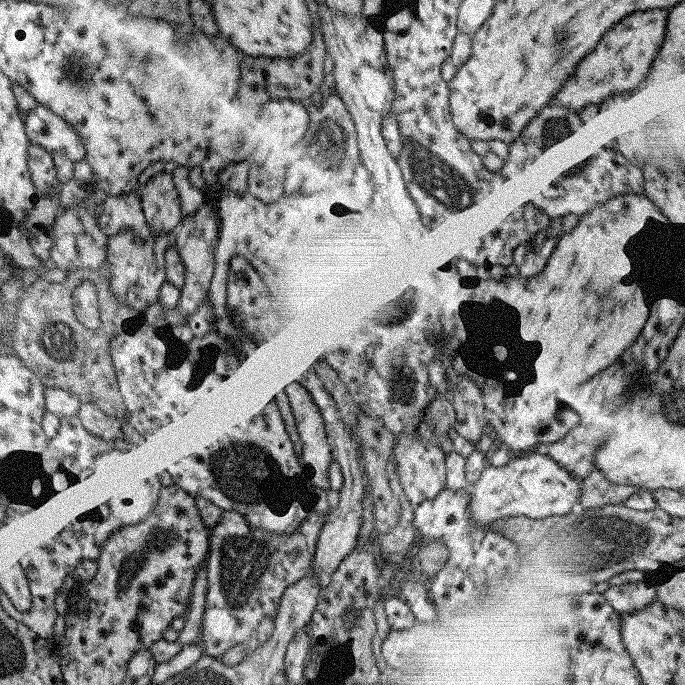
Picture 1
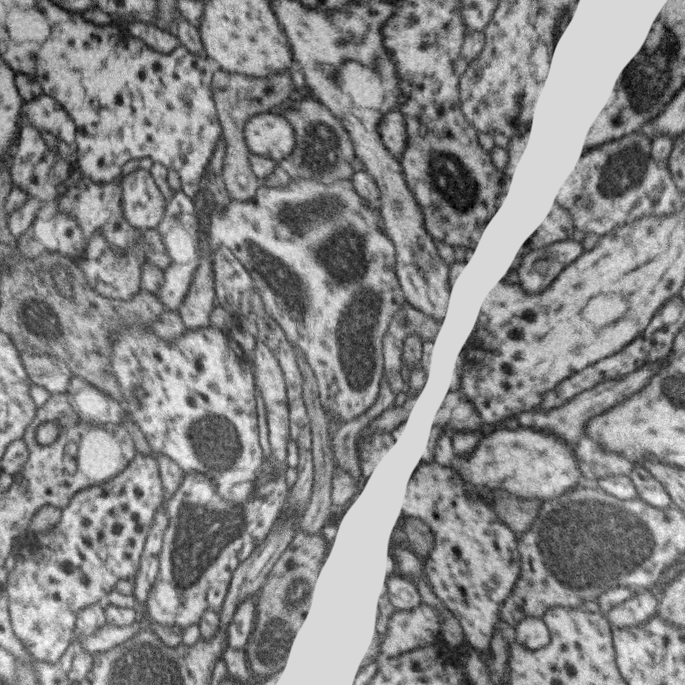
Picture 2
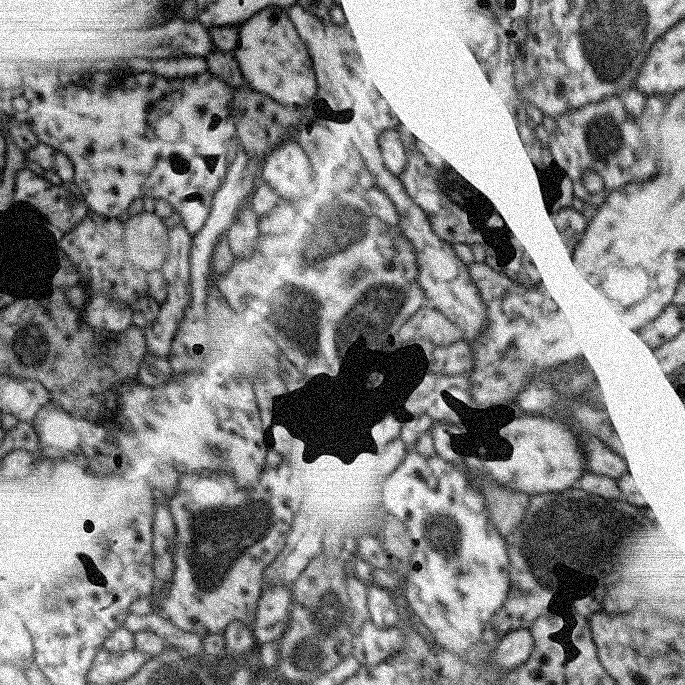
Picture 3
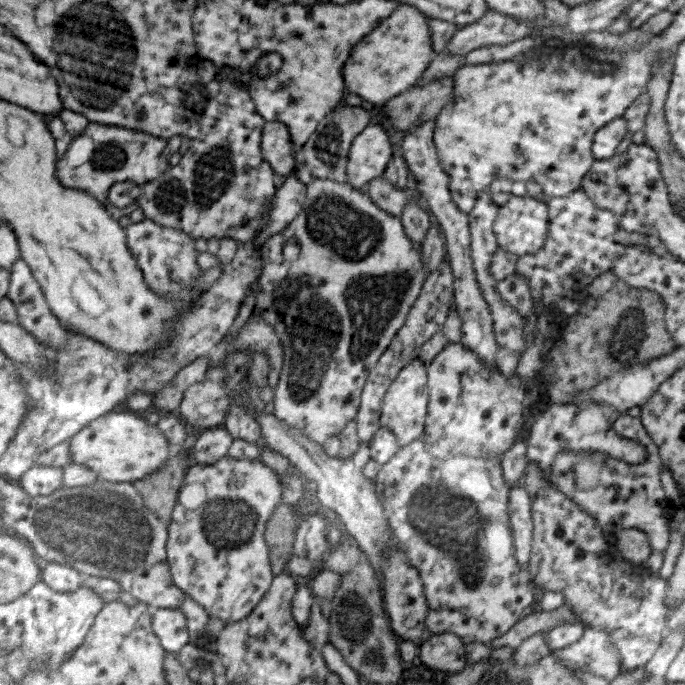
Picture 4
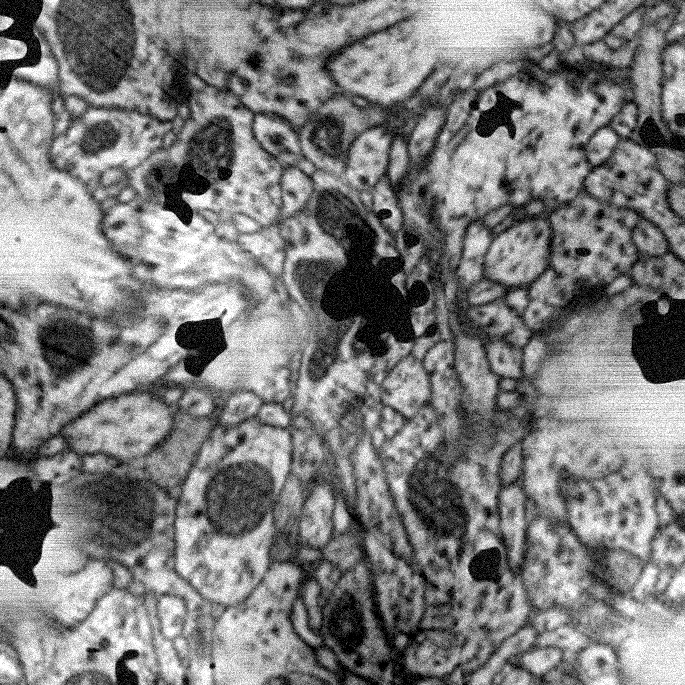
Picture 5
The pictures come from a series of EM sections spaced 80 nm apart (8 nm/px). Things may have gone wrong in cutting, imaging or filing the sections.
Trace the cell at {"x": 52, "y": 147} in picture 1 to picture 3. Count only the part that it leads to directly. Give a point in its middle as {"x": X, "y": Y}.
{"x": 43, "y": 154}

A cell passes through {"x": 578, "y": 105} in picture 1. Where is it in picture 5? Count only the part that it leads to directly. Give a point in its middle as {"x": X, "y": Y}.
{"x": 12, "y": 44}

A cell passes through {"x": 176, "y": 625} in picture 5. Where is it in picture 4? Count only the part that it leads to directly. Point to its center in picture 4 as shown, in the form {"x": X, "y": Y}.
{"x": 171, "y": 627}

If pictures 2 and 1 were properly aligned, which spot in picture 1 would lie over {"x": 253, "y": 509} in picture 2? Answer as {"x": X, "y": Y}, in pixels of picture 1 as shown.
{"x": 295, "y": 529}

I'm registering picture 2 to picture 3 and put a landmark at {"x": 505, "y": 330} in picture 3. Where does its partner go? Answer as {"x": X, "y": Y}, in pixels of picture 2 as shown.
{"x": 509, "y": 344}

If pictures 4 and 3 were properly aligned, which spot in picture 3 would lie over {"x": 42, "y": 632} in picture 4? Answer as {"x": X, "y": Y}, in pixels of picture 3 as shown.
{"x": 641, "y": 647}

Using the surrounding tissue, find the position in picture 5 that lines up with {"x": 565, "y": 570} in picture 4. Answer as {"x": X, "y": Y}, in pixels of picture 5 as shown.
{"x": 555, "y": 591}

